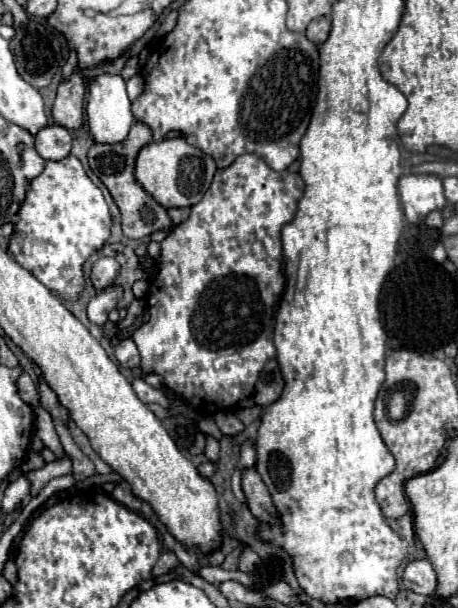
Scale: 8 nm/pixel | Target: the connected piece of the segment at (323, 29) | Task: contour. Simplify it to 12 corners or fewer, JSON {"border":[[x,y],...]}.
{"border":[[331,17],[313,19],[307,39],[321,45],[331,31]]}

